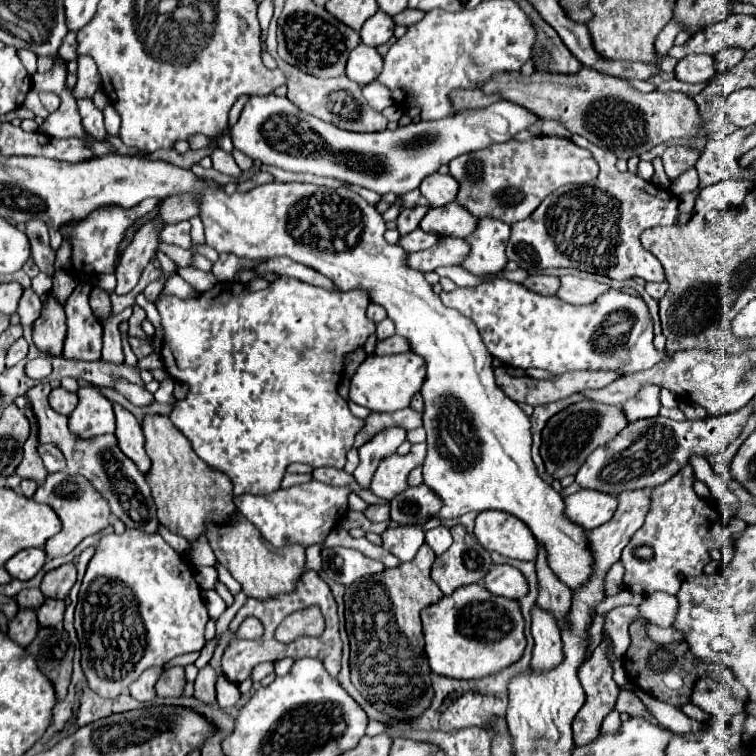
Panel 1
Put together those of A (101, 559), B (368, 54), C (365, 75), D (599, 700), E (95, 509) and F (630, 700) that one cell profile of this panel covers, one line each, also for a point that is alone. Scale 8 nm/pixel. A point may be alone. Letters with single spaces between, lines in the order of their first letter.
A
B C
D
E
F

